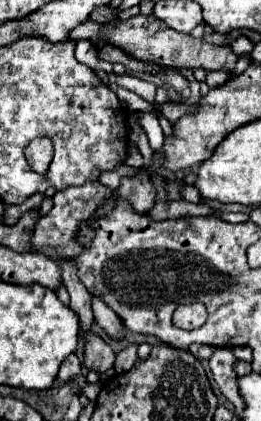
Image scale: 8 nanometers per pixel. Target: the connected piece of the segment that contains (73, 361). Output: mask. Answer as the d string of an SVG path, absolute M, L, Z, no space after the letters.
M72 353L72 355L68 355L68 357L64 359L64 363L62 363L62 367L60 367L60 373L58 373L58 379L60 379L60 381L68 381L68 379L76 377L78 373L80 373L80 359Z

